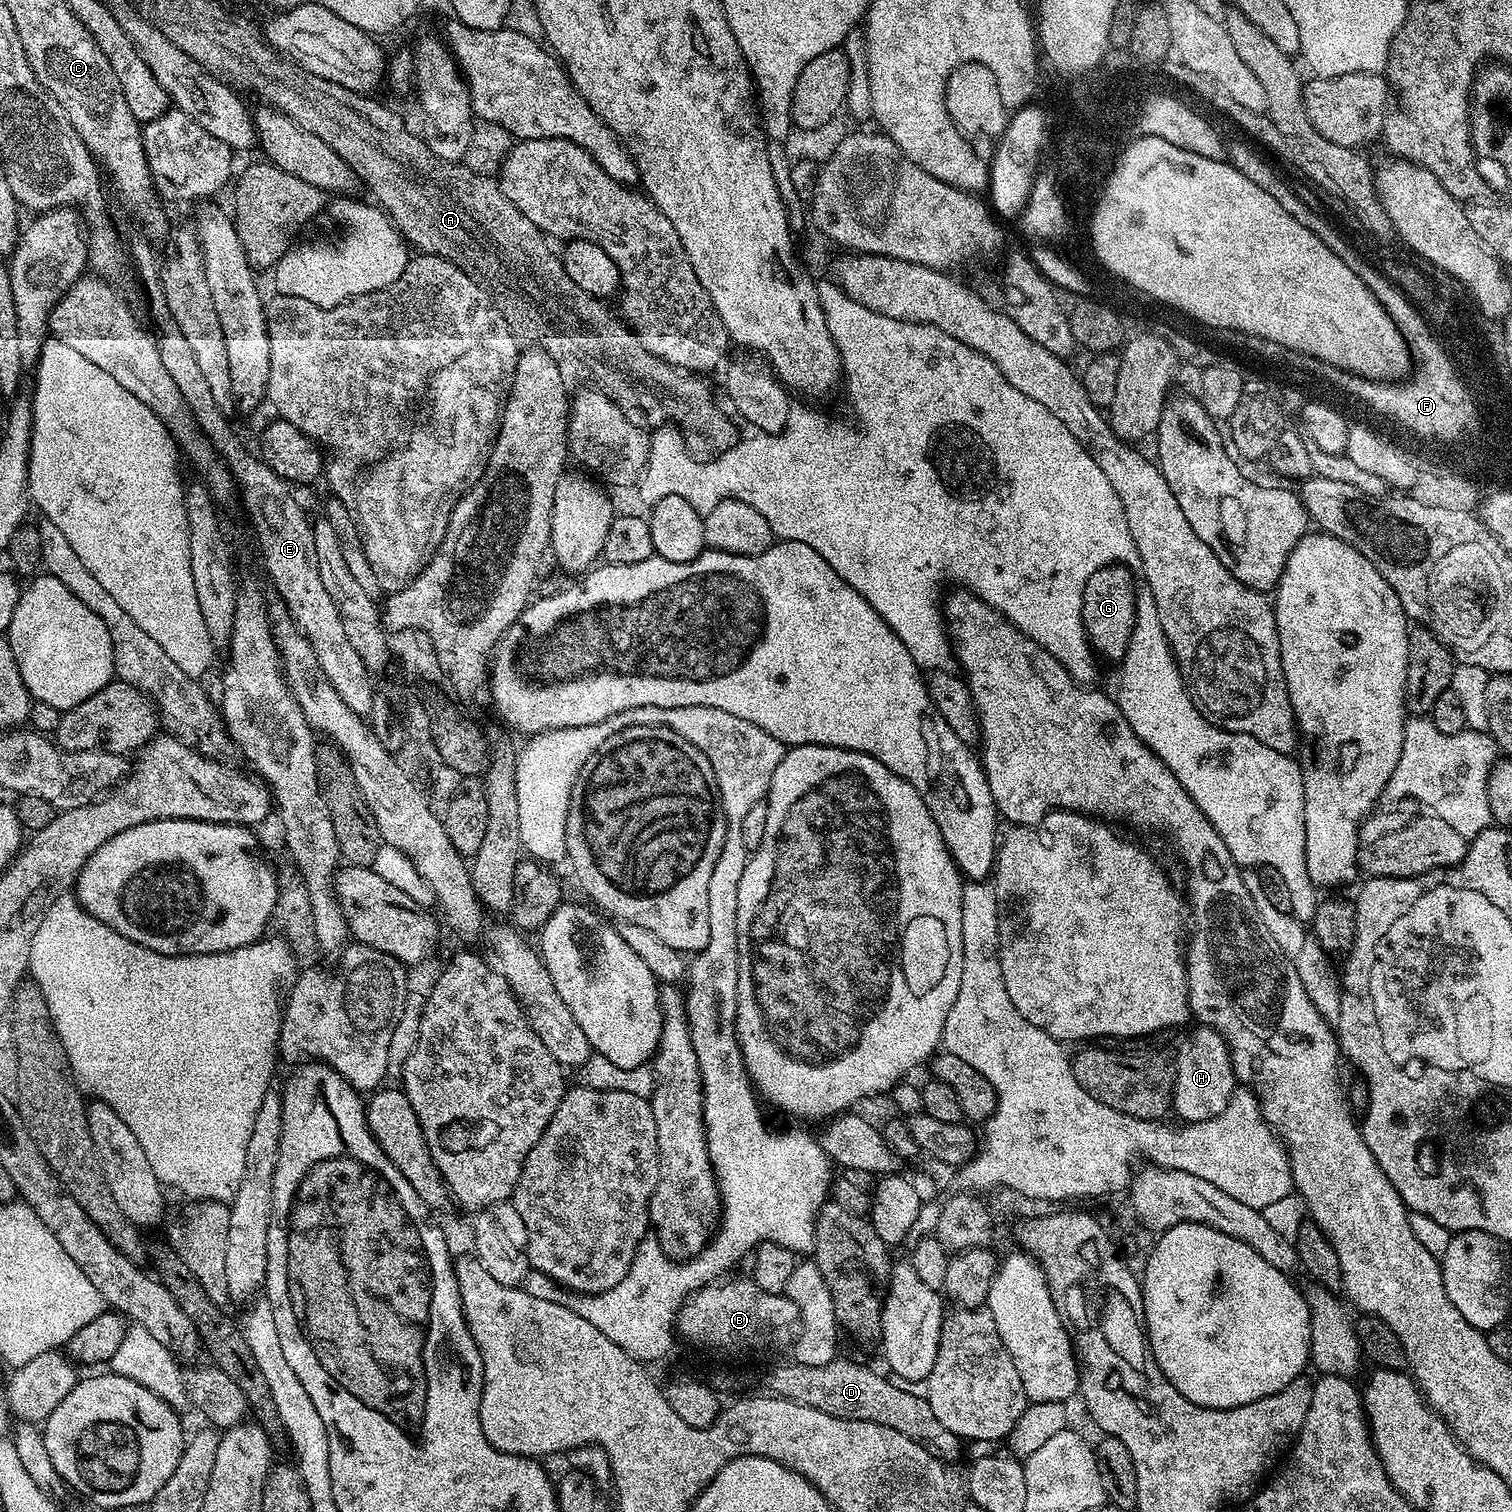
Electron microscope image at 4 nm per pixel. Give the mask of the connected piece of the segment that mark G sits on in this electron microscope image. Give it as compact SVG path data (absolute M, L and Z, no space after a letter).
M1109 566L1095 568L1088 574L1086 586L1080 589L1082 594L1082 622L1088 643L1097 657L1123 661L1128 655L1128 643L1136 621L1136 598L1138 587L1132 581L1127 567Z

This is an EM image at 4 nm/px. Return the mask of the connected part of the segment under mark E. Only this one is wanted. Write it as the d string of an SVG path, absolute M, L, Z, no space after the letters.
M144 240L133 242L132 260L136 263L136 272L140 275L141 286L144 287L144 296L148 299L148 316L156 323L158 354L162 354L162 362L166 365L170 378L174 378L192 419L216 449L217 455L223 459L228 471L233 475L233 480L236 481L240 502L243 502L254 526L264 568L279 594L279 601L287 607L288 615L310 642L325 679L338 691L348 709L366 716L373 706L376 693L375 686L372 686L373 677L357 650L351 645L350 638L343 628L342 618L339 617L338 610L335 609L334 602L331 601L330 594L319 577L311 519L306 518L289 481L271 470L259 455L253 451L251 453L239 434L232 429L232 424L228 421L231 420L229 413L218 410L194 353L186 343L182 330L178 330L170 314L170 306L166 306L166 294L162 290L158 260L156 264L156 256L147 244L149 241Z

